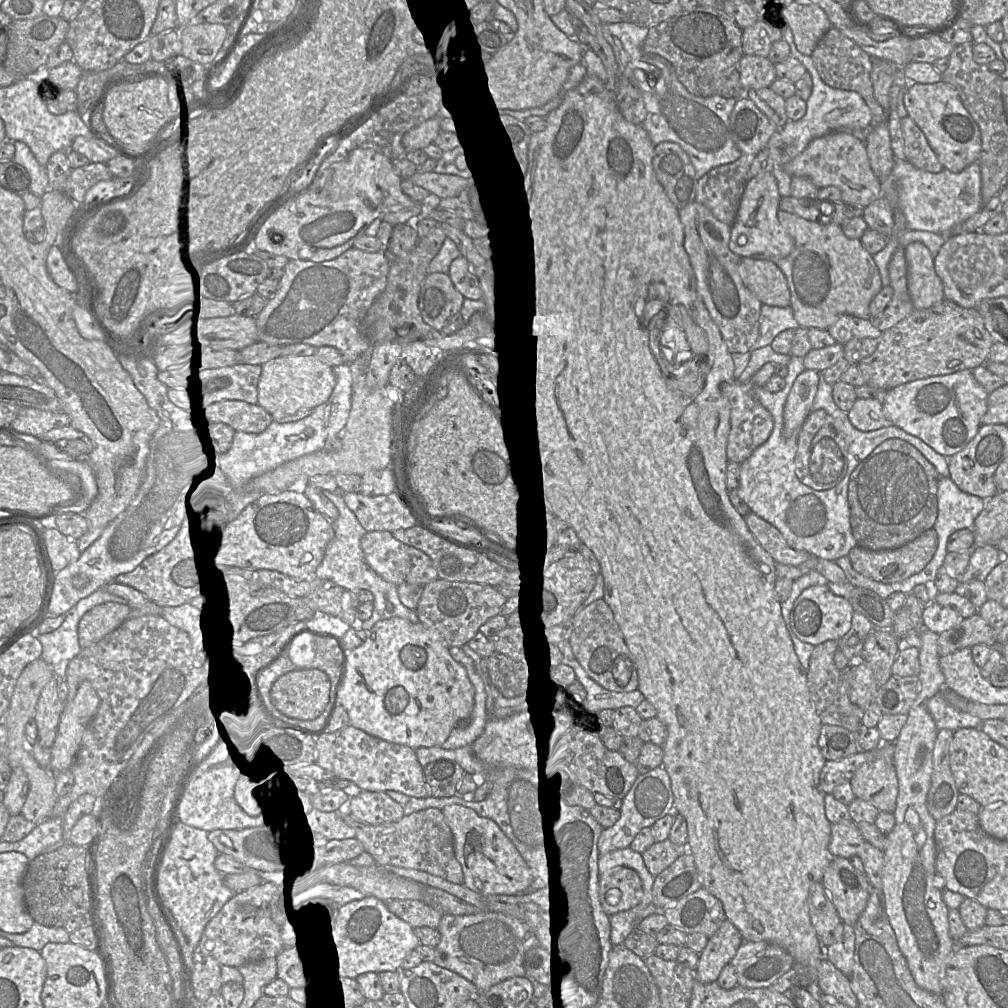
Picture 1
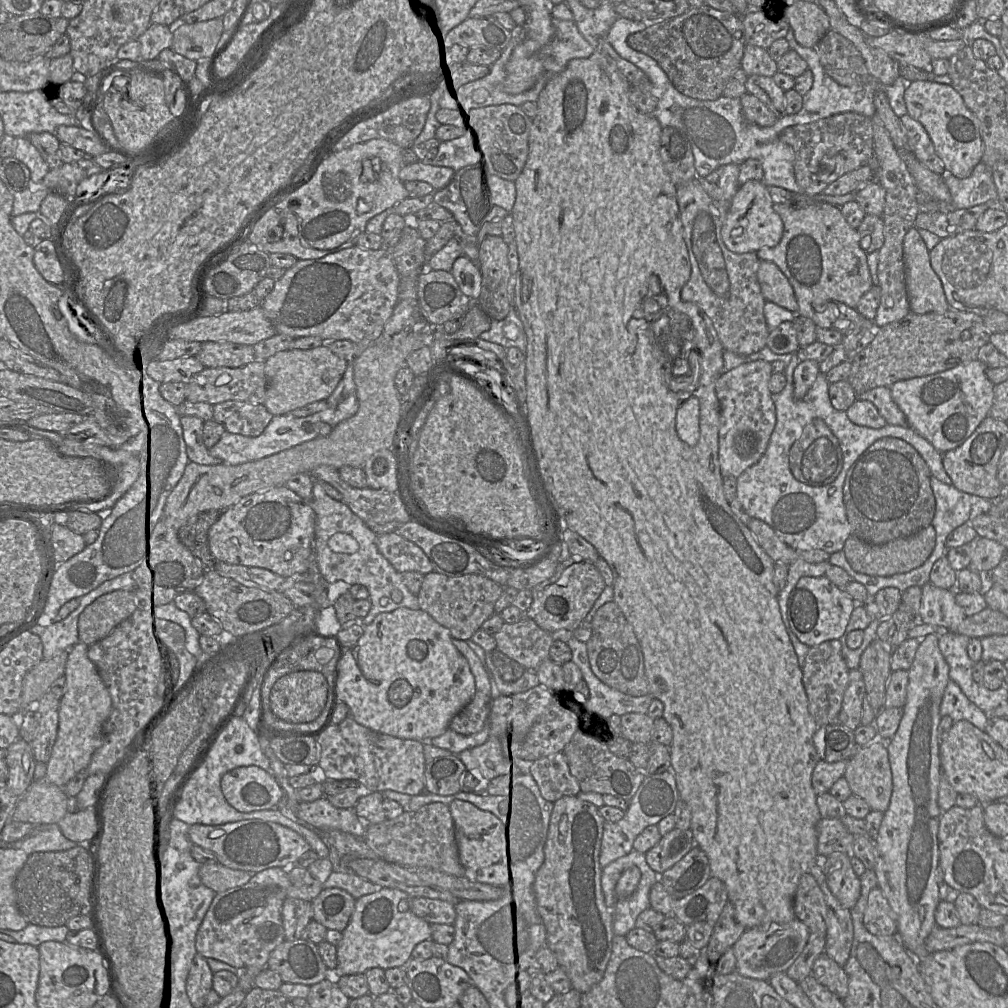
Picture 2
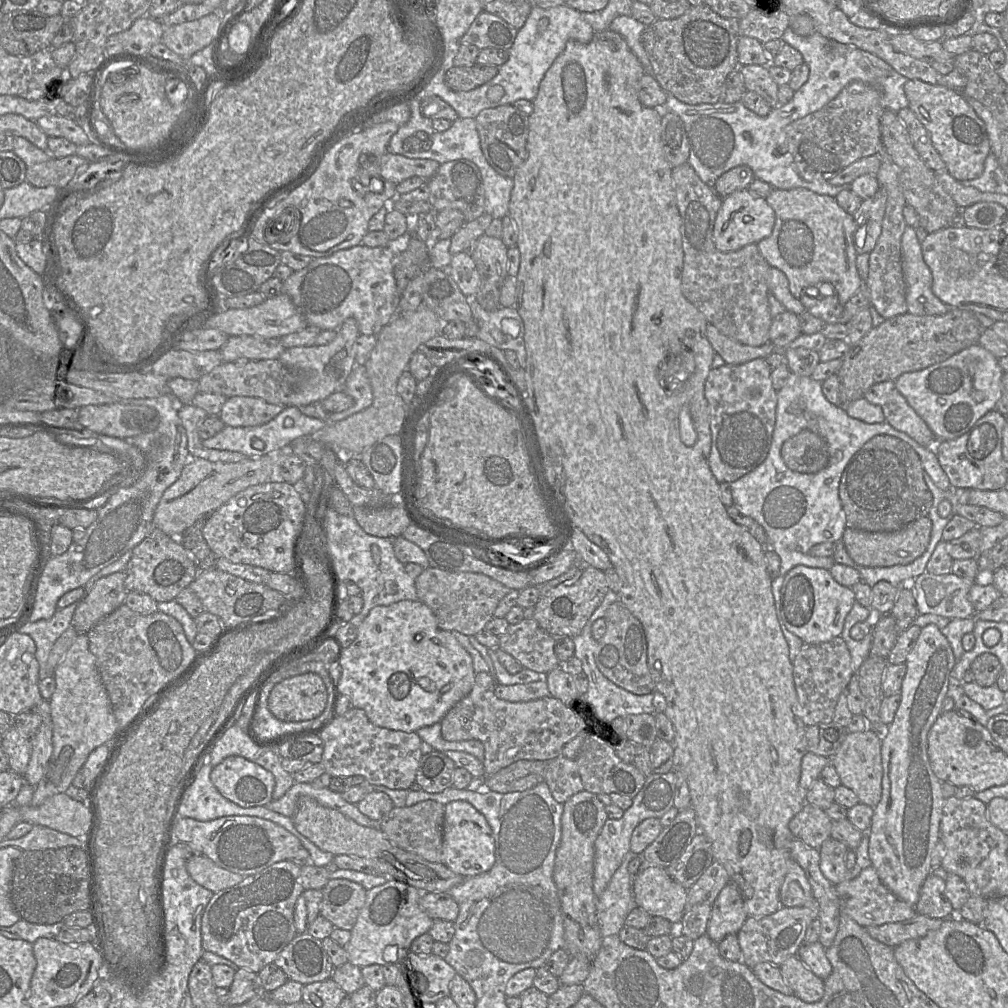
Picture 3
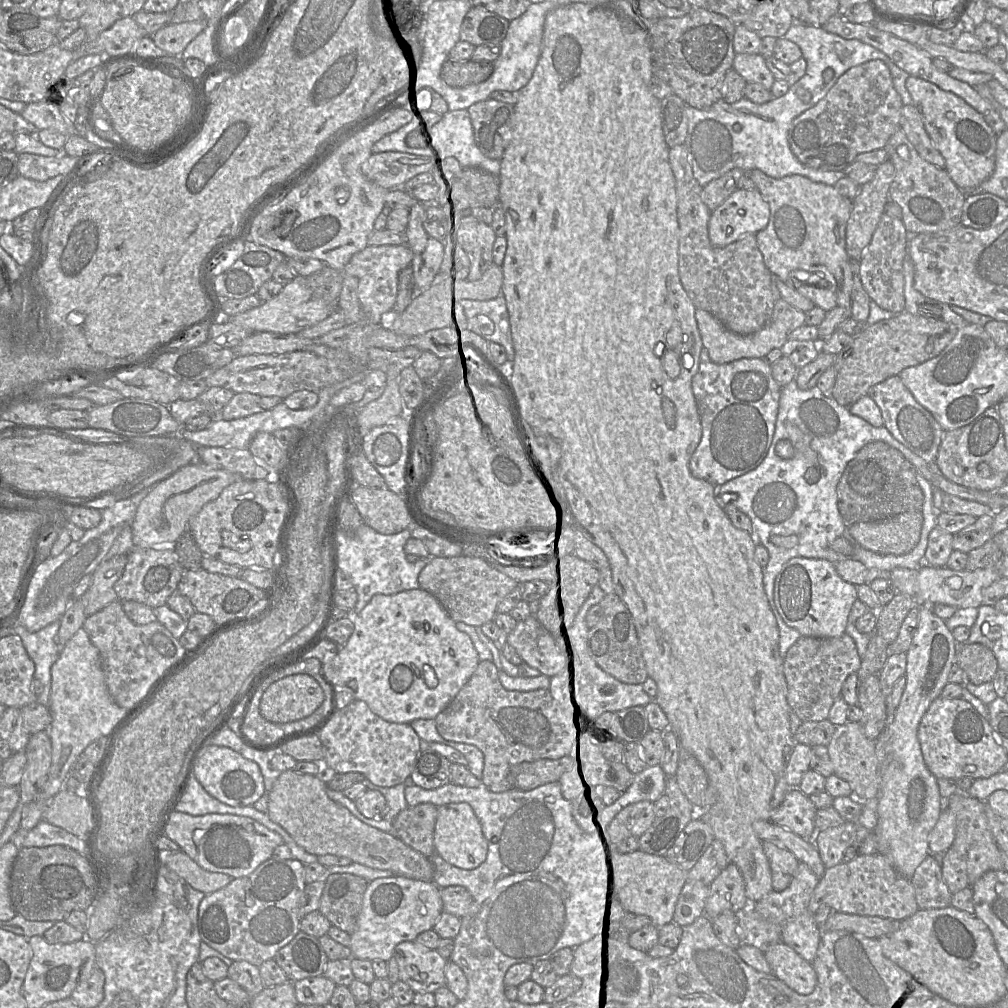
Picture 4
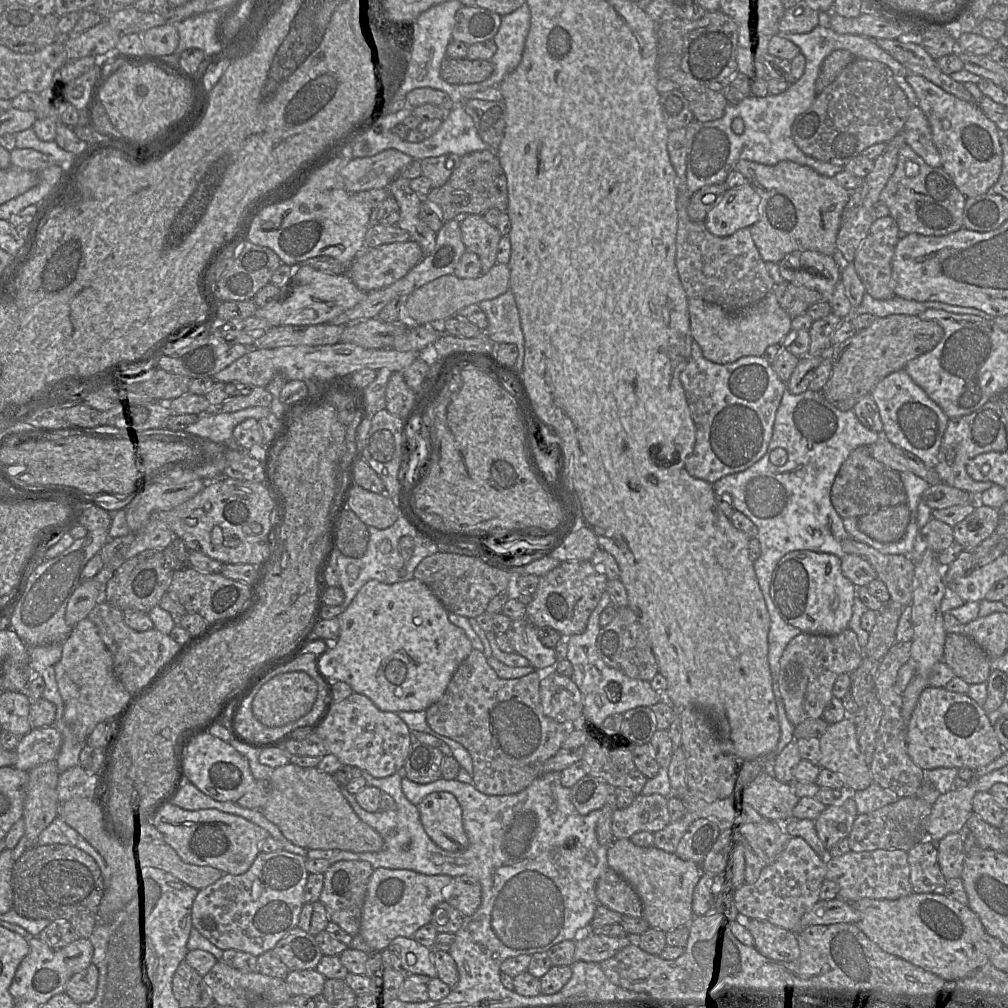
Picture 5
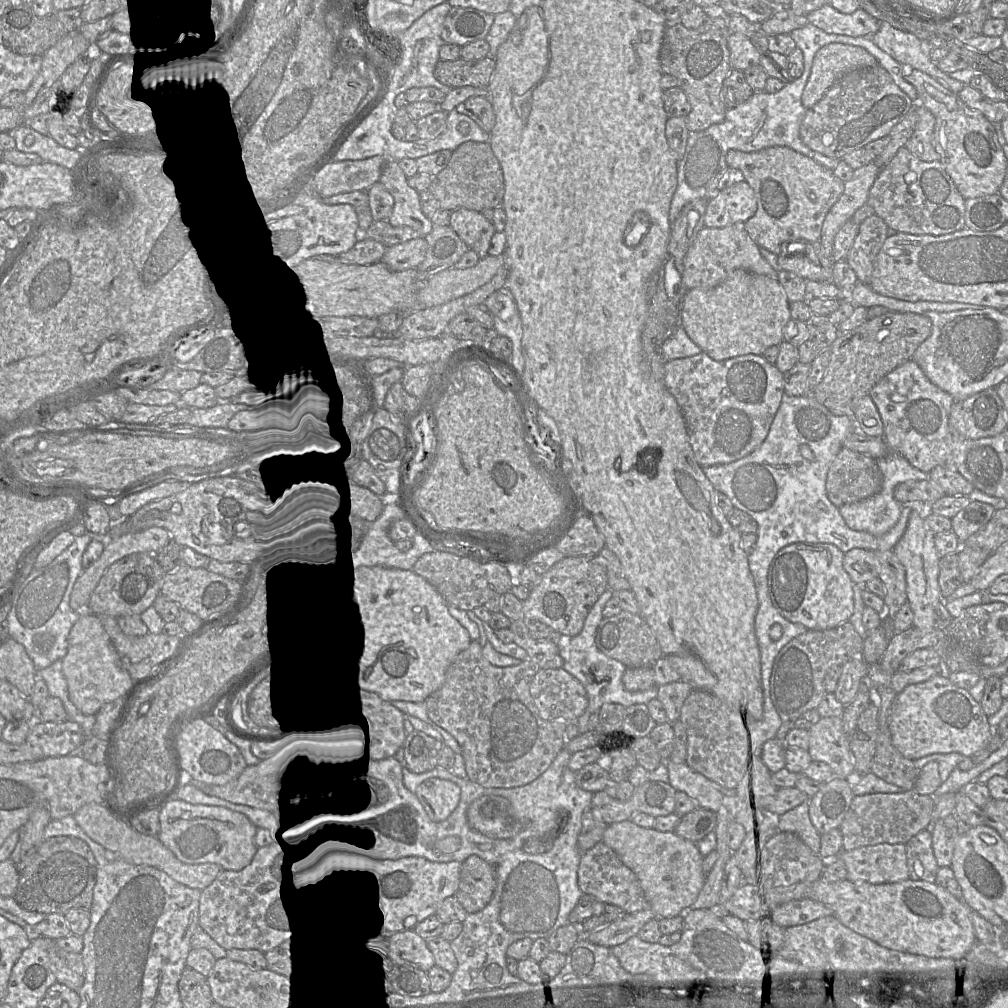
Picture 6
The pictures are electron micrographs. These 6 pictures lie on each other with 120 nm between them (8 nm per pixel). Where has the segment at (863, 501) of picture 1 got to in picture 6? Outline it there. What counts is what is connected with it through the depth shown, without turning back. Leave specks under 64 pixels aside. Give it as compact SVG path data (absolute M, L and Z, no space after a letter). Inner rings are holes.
M842 447L827 474L826 491L838 508L870 498L883 486L883 474L877 460Z

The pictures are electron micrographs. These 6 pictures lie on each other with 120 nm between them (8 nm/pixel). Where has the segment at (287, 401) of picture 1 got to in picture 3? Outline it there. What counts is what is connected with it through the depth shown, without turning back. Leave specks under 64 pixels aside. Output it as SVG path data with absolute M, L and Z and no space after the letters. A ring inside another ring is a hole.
M350 317L336 330L336 337L329 344L285 349L278 360L295 372L298 377L298 386L288 397L288 406L299 408L321 402L334 392L344 389L347 377L355 366L354 343L359 335L357 321Z

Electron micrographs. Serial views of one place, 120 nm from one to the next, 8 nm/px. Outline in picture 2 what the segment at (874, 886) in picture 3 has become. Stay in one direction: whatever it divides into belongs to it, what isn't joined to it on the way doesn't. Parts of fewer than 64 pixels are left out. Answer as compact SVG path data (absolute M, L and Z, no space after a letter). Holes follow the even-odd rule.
M879 887L872 889L869 893L863 924L873 935L897 935L898 923L896 917Z

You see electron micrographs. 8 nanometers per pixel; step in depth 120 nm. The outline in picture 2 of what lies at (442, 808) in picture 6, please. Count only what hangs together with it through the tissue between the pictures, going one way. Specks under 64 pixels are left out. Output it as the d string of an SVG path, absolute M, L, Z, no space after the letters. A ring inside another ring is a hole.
M453 800L449 805L455 829L455 840L464 876L473 882L502 887L512 878L506 846L494 816L470 802Z

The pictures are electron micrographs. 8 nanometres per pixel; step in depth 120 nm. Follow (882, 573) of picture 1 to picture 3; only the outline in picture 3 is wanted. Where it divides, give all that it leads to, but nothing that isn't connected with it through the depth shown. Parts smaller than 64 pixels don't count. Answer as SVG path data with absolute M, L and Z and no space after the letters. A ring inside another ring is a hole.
M923 517L896 532L867 532L846 527L843 542L848 555L864 567L891 567L906 565L920 557L927 549L932 531L932 521Z

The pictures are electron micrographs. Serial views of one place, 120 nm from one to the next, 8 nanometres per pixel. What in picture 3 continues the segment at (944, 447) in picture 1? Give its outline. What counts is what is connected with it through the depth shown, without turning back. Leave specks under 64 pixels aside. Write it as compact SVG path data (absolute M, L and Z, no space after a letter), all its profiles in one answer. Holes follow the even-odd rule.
M977 343L941 363L901 374L895 385L926 422L936 440L952 440L969 431L981 417L995 409L1002 395L1003 374L998 359Z

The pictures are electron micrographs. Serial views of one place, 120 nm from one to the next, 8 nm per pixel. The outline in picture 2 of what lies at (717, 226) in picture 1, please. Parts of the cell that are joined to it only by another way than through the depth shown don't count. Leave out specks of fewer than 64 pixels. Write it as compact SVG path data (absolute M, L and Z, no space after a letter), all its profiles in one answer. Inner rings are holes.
M701 178L676 187L688 250L691 275L681 290L681 300L693 302L711 319L725 350L749 356L767 346L770 330L764 316L765 298L757 279L761 260L755 252L731 252L721 238L728 207L713 200L702 188Z

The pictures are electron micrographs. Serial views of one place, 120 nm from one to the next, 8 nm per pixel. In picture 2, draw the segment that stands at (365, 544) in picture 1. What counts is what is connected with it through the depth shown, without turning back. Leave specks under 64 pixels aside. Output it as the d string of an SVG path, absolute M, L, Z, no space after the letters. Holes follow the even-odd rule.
M396 532L377 534L376 545L379 552L400 573L416 571L425 575L433 571L424 551Z

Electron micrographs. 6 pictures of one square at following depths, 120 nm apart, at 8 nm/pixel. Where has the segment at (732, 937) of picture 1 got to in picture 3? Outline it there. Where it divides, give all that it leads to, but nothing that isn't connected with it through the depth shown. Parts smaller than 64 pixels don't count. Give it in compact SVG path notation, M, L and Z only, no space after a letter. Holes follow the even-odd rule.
M729 882L712 904L706 934L719 943L727 935L737 934L747 917L739 890Z

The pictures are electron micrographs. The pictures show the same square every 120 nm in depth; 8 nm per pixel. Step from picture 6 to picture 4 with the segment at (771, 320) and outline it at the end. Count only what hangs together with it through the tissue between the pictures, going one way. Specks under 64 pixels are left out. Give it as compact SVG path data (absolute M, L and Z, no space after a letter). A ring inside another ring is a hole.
M696 309L695 318L703 347L707 349L712 362L727 364L742 358L763 358L775 348L781 349L788 340L789 331L785 327L777 327L773 321L769 322L759 331L740 335L728 330L714 315L702 309Z

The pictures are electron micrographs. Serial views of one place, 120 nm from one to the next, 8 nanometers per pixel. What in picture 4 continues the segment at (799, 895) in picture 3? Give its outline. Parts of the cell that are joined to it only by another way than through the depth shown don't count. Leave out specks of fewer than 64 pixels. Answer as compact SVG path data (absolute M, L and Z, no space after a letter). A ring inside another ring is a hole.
M768 841L763 842L763 850L770 863L773 890L778 892L785 890L798 868L798 859L789 850Z

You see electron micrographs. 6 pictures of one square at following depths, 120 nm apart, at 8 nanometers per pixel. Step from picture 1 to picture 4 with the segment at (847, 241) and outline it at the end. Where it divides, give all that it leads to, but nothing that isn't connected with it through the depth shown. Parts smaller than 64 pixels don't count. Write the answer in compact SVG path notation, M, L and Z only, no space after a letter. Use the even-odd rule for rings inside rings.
M759 169L745 173L769 204L769 223L755 235L765 266L771 274L794 287L792 276L795 280L813 280L809 275L797 272L807 270L818 276L814 279L820 279L823 273L830 272L836 279L837 306L851 307L853 272L851 259L846 252L846 227L853 207L852 200L839 194L834 186L813 182L801 175L775 179Z

